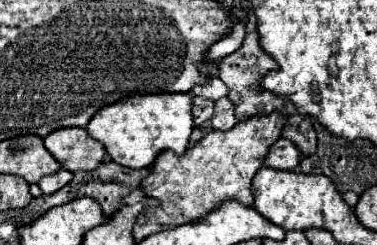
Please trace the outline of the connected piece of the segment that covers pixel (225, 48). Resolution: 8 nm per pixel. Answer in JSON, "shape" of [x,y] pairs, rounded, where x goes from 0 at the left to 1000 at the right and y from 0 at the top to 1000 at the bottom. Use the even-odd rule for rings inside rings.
{"shape":[[[650,73],[629,82],[629,98],[618,106],[613,139],[597,147],[597,155],[586,155],[586,163],[576,163],[576,171],[565,180],[565,196],[554,196],[549,245],[565,253],[565,245],[581,245],[592,220],[618,220],[623,204],[639,196],[645,155],[650,155]]]}

